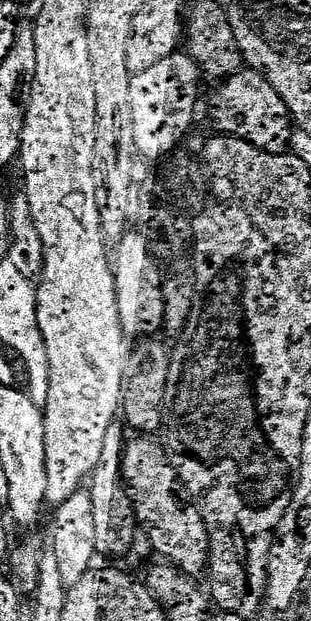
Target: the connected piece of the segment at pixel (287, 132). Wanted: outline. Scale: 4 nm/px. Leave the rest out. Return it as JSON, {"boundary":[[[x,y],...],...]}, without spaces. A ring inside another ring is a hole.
{"boundary":[[[244,68],[221,86],[224,87],[217,92],[216,107],[212,110],[212,118],[221,135],[246,140],[268,154],[283,154],[289,149],[294,131],[292,113],[286,108],[286,100],[274,92],[264,77],[251,68]]]}

